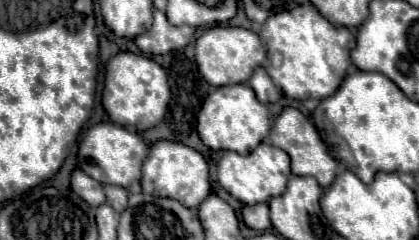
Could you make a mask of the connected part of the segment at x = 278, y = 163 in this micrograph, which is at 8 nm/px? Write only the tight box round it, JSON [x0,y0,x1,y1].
[217,143,291,205]

